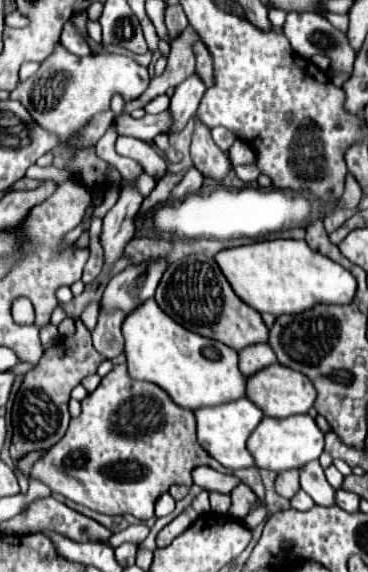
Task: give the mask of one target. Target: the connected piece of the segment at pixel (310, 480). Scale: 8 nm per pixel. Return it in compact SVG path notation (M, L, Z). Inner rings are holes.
M313 459L313 463L305 463L299 475L301 475L301 489L309 493L317 505L325 505L325 507L335 505L335 489L327 483L323 475L323 467L319 465L317 459Z

